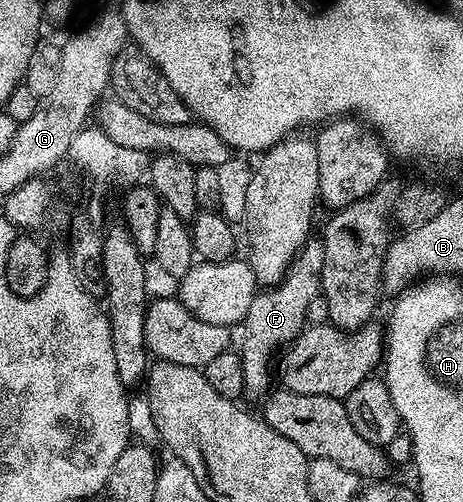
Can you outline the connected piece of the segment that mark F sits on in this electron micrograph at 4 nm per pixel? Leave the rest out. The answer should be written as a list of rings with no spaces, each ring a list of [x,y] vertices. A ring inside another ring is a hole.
[[[311,238],[298,251],[297,258],[288,266],[282,281],[269,290],[259,291],[252,306],[248,306],[244,321],[246,337],[242,340],[240,355],[244,366],[246,392],[249,395],[262,398],[271,391],[272,361],[279,355],[280,350],[285,349],[286,345],[292,343],[302,333],[303,328],[307,327],[308,302],[312,302],[312,298],[321,293],[323,270],[324,246],[321,239]]]

